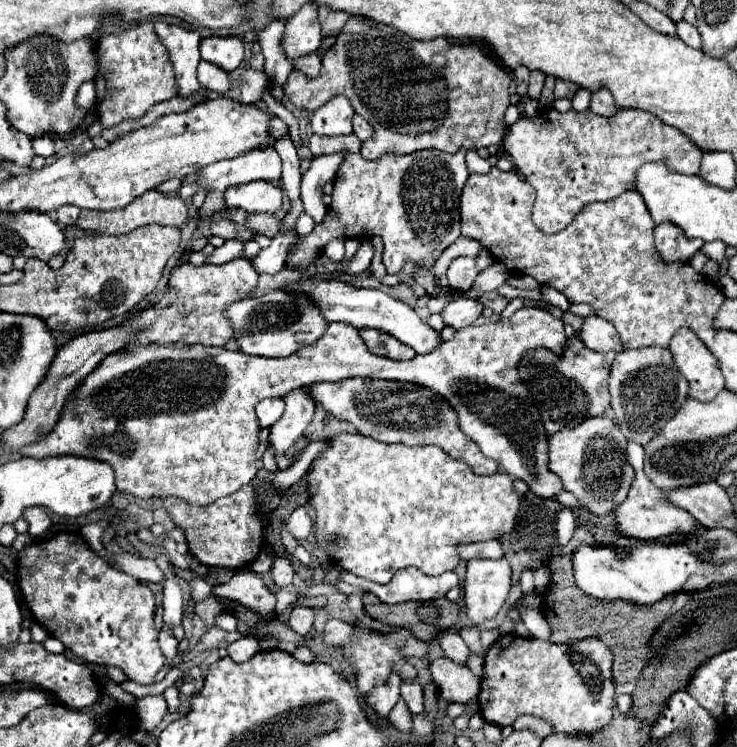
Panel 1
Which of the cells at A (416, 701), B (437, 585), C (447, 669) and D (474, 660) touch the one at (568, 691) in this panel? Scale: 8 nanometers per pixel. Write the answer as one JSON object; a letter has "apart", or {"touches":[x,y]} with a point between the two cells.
{"A":"apart","B":"apart","C":{"touches":[480,687]},"D":{"touches":[483,666]}}

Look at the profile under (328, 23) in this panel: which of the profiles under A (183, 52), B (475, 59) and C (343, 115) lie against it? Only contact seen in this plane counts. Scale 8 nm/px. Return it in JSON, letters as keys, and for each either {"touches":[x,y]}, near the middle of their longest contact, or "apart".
{"A":"apart","B":{"touches":[343,26]},"C":"apart"}

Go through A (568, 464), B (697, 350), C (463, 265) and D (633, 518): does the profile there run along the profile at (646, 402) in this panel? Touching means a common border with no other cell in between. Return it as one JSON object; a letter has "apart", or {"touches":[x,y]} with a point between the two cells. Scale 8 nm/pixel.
{"A":{"touches":[620,429]},"B":{"touches":[679,371]},"C":"apart","D":{"touches":[637,443]}}

